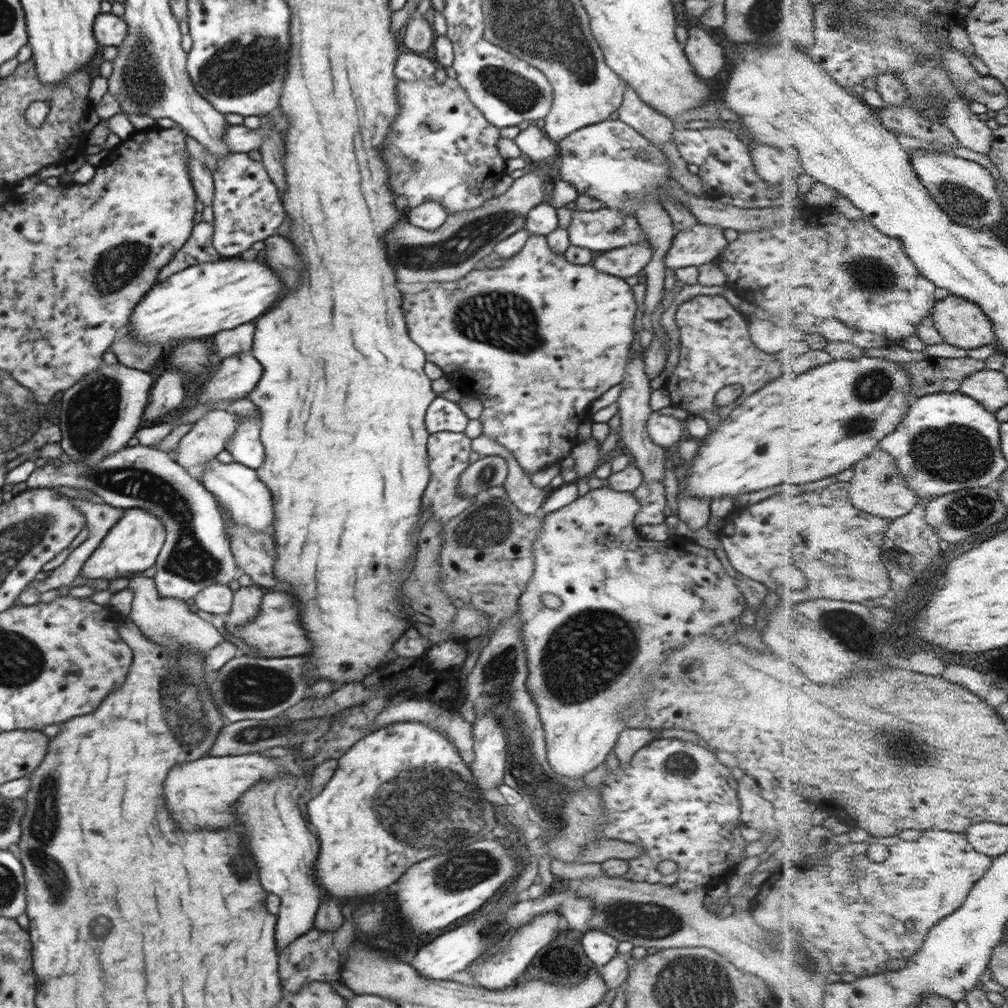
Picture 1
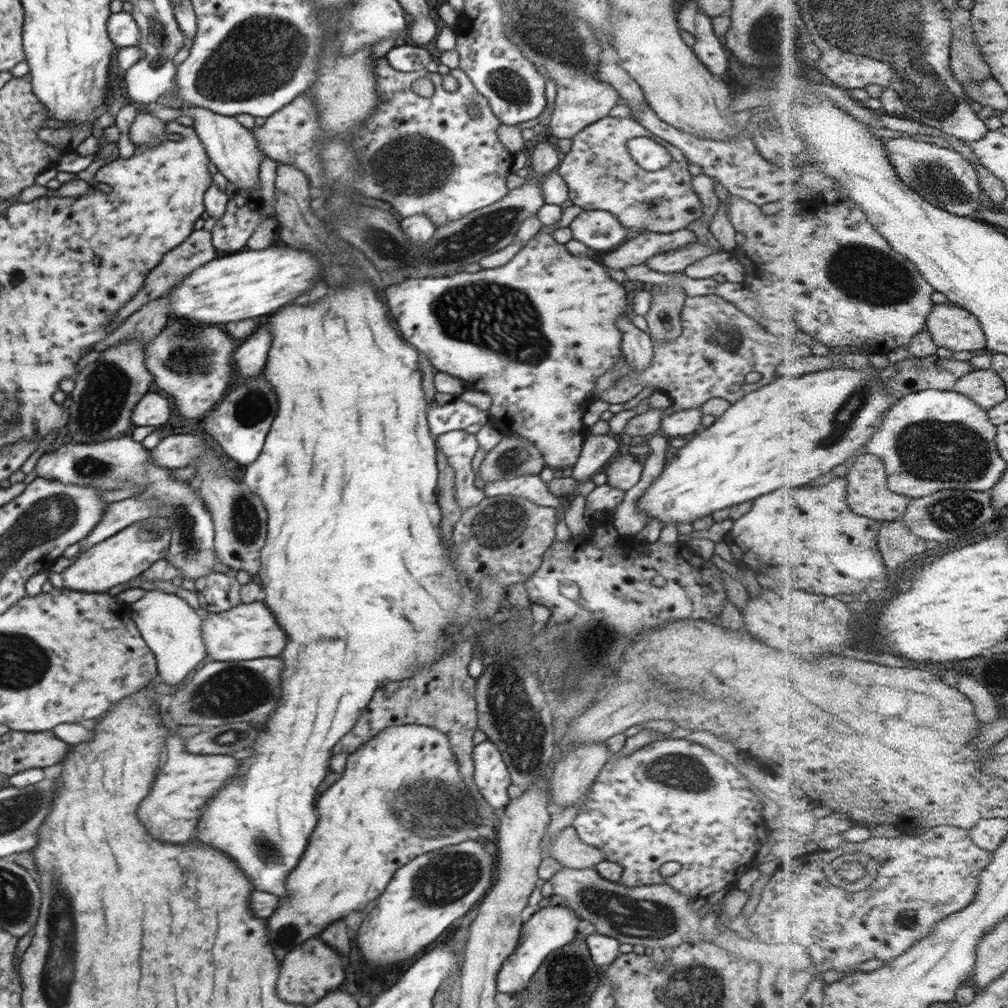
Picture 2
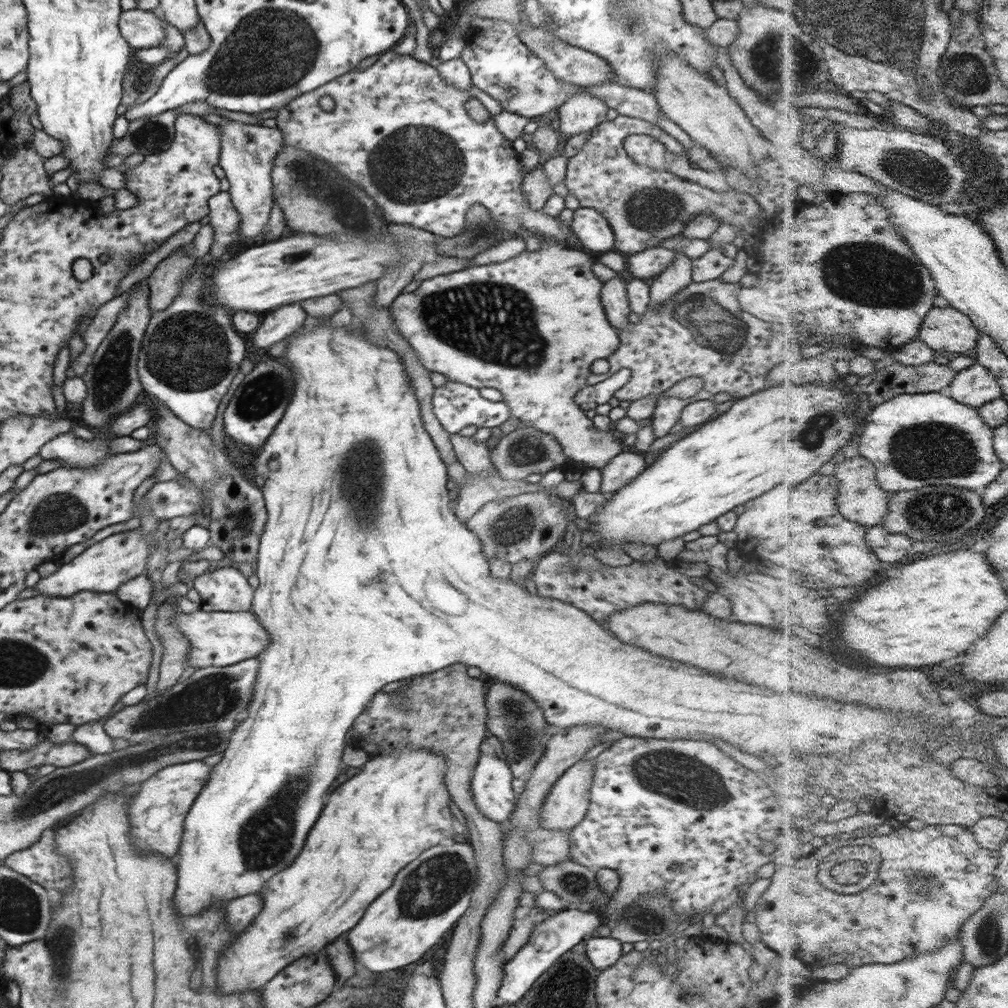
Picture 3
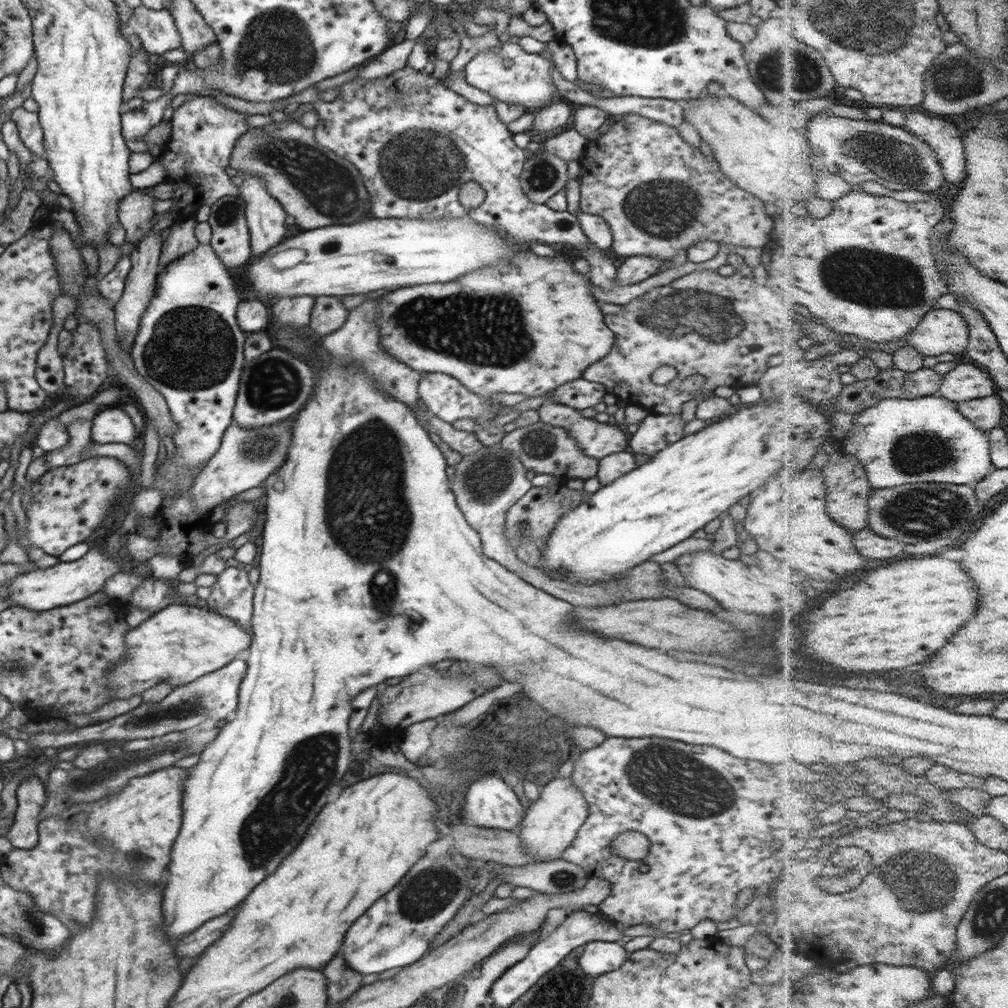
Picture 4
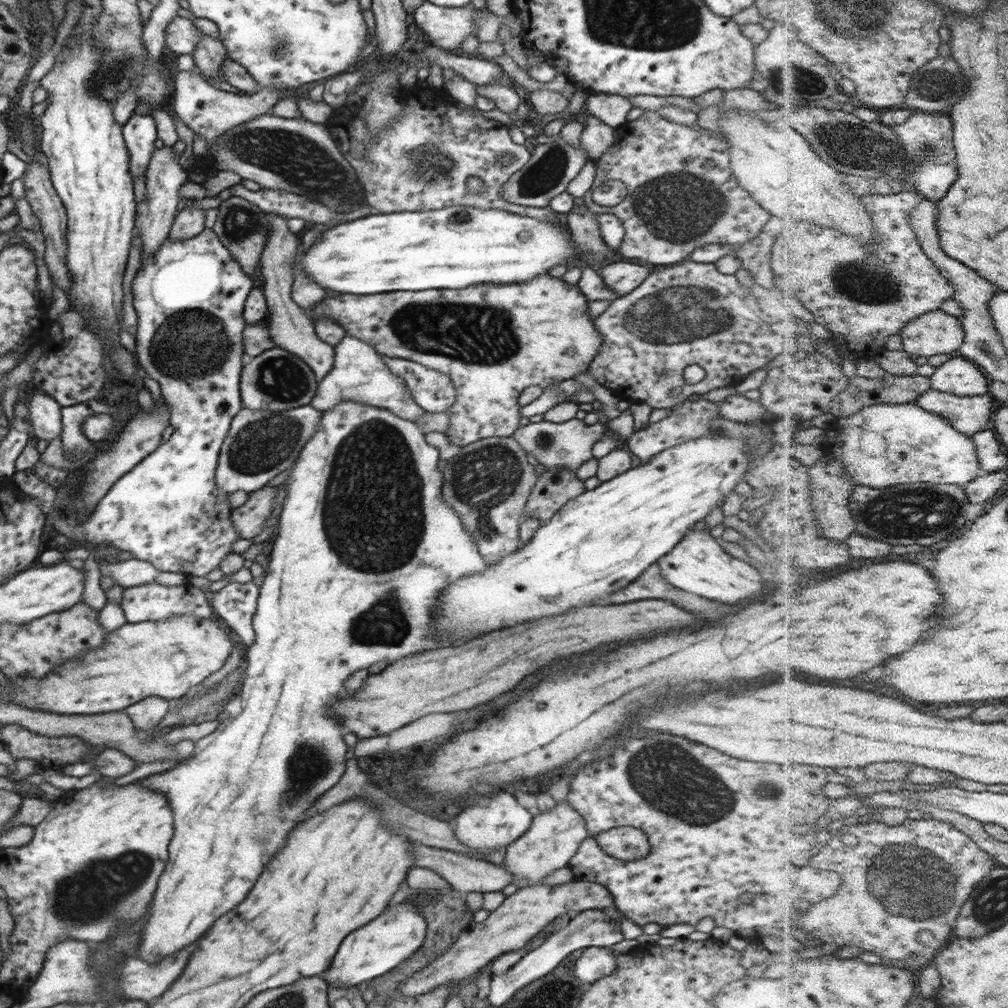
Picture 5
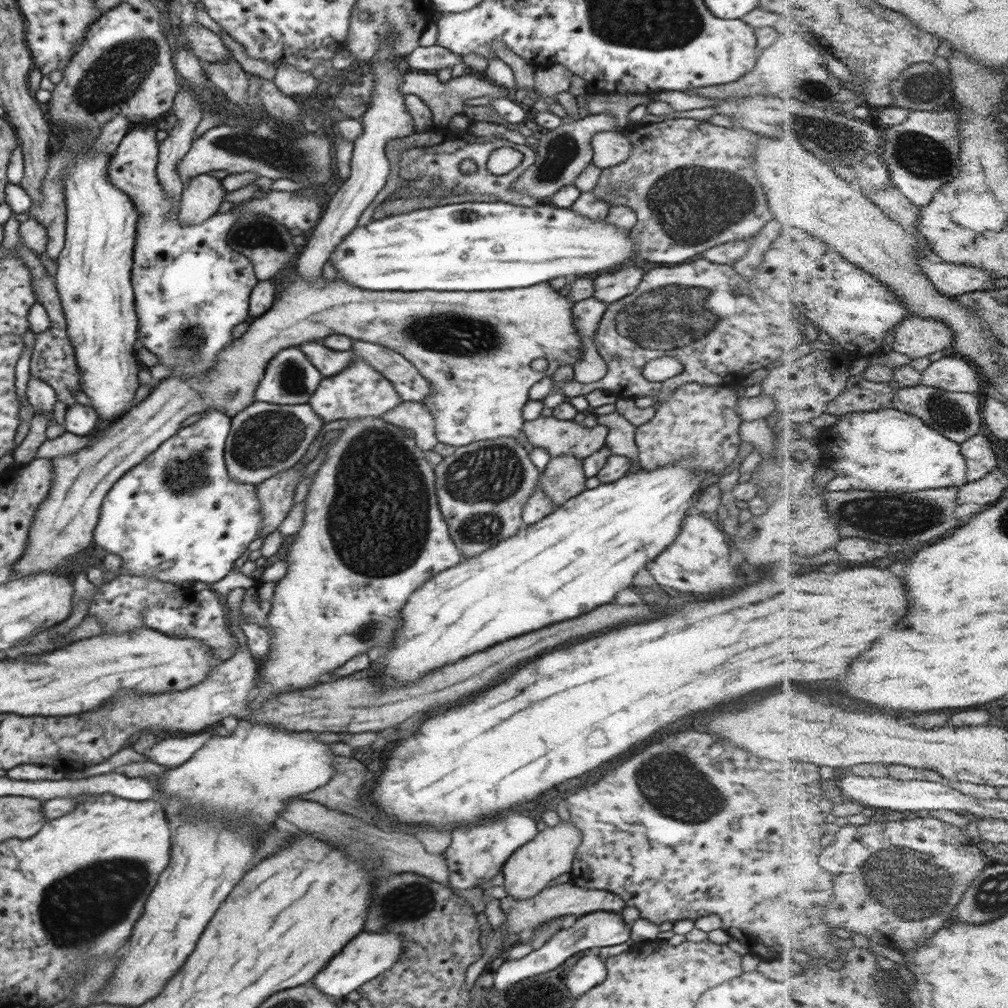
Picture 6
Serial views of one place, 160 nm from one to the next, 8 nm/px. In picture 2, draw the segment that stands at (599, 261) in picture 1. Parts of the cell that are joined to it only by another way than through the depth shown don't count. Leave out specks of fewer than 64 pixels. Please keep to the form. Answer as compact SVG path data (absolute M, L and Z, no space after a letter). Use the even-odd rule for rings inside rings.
M687 228L668 233L645 231L633 236L618 249L603 256L601 263L607 268L624 270L628 266L640 266L657 254L685 247L696 242L696 236Z

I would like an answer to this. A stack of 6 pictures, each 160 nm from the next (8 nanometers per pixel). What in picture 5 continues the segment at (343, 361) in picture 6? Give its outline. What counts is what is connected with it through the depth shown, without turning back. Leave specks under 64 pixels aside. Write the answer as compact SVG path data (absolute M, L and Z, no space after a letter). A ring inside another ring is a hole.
M269 213L269 233L266 237L264 248L260 257L260 274L264 277L264 285L262 287L263 293L267 302L268 314L270 314L269 336L278 348L282 348L295 354L301 358L312 370L318 380L322 379L328 371L334 366L334 347L332 345L322 342L321 338L315 333L315 325L311 318L295 303L291 297L291 290L295 278L292 270L295 258L300 252L300 243L298 243L298 234L292 233L287 226L287 218L280 215Z

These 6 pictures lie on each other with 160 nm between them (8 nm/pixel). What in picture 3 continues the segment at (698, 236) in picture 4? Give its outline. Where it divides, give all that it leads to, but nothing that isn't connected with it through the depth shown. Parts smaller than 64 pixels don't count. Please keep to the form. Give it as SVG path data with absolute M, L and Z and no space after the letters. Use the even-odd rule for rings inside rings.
M618 115L613 120L601 122L589 133L582 150L568 159L564 184L578 198L580 207L596 209L606 218L614 231L614 246L620 253L629 256L667 245L697 215L710 212L714 213L718 221L737 226L739 236L746 240L746 252L751 255L756 253L761 241L761 228L766 224L766 219L762 219L762 208L755 198L731 187L726 192L718 192L668 170L640 165L627 156L623 143L626 137L634 134L656 138L666 150L675 155L686 154L684 146L669 136L667 129L641 118Z

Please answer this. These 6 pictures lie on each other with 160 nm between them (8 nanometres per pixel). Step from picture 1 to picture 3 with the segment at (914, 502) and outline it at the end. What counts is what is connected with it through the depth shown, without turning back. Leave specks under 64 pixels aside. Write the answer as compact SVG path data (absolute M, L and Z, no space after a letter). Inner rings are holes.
M864 455L846 459L838 465L838 474L841 479L841 494L838 497L838 506L845 518L858 522L867 527L881 525L890 515L890 496L878 480L877 466Z

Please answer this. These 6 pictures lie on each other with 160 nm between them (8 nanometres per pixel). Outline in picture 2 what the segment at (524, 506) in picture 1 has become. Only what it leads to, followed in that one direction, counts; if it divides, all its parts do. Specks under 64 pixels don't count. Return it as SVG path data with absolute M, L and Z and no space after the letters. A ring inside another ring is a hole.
M526 474L511 480L481 484L485 497L514 496L528 499L540 506L551 507L562 516L568 510L568 500L553 496L539 475Z

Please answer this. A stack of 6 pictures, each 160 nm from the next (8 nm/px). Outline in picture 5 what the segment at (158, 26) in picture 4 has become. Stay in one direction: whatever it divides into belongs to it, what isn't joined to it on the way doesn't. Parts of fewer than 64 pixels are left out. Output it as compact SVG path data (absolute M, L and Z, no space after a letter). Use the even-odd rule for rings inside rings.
M174 18L168 22L166 28L166 48L178 55L193 54L198 42L202 40L202 34L192 21L186 18Z

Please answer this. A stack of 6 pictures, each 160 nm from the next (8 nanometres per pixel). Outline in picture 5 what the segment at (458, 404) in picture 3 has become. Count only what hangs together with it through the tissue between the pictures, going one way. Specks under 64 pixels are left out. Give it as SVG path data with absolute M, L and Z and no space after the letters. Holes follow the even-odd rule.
M379 354L388 368L403 378L410 394L425 412L446 413L454 404L457 392L451 378L404 358Z

